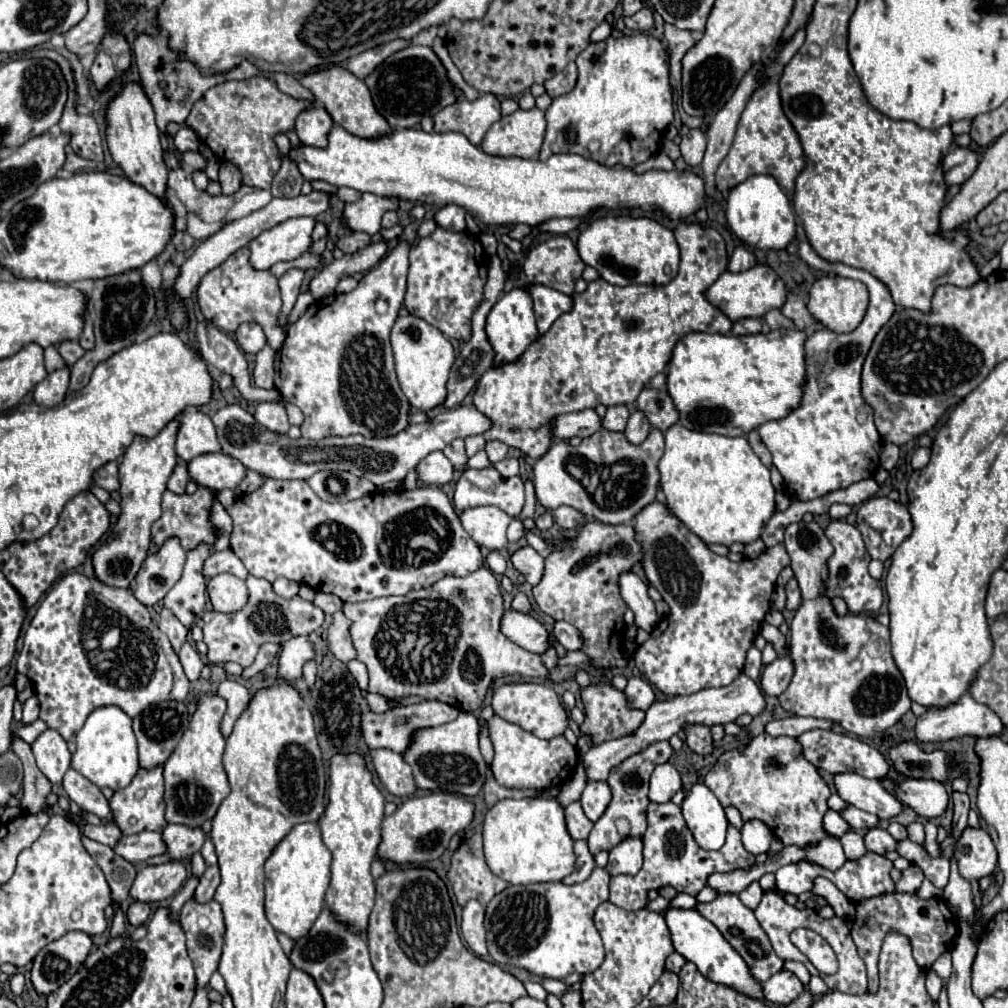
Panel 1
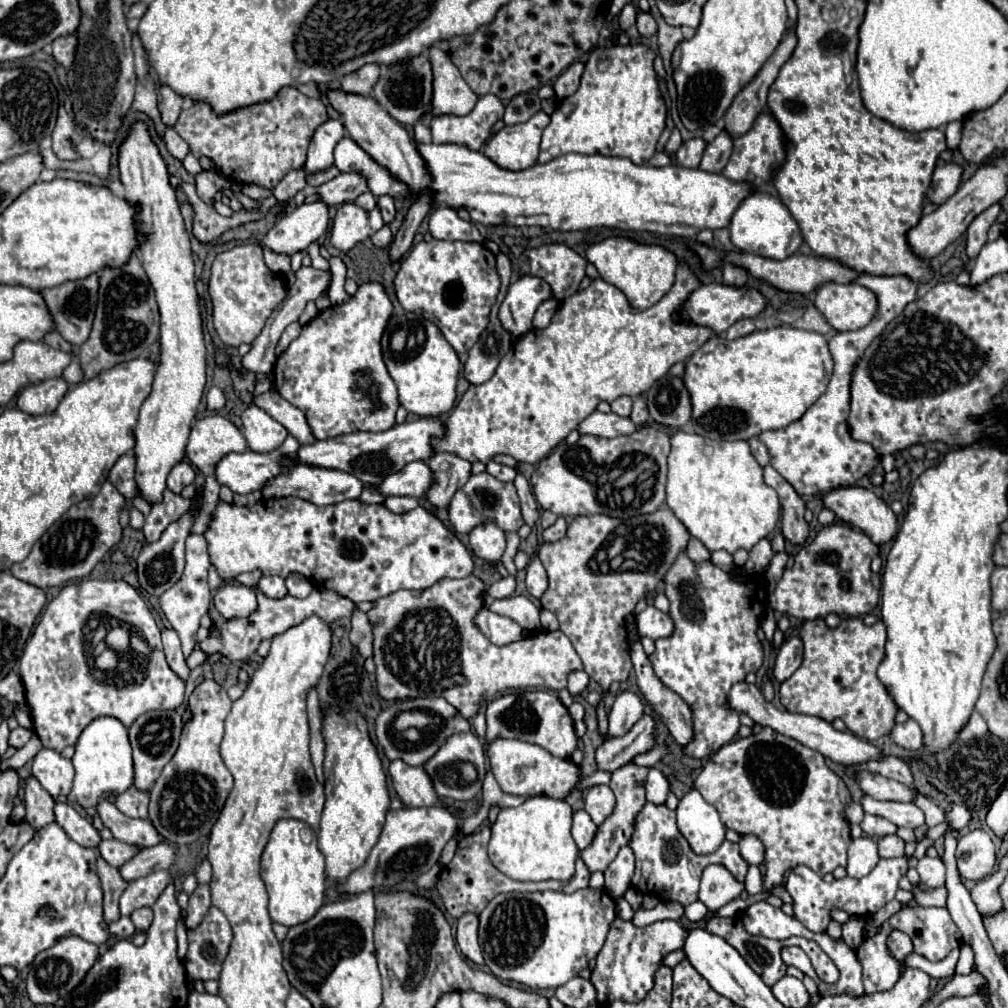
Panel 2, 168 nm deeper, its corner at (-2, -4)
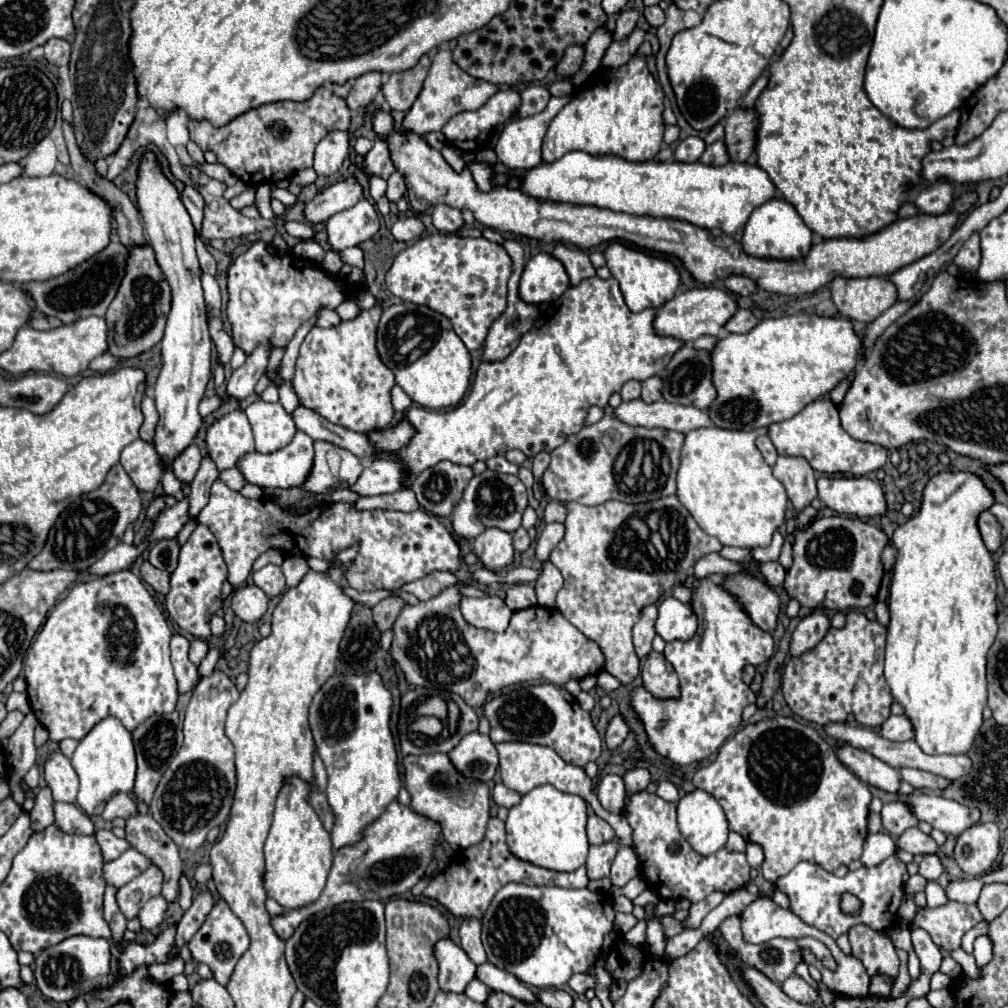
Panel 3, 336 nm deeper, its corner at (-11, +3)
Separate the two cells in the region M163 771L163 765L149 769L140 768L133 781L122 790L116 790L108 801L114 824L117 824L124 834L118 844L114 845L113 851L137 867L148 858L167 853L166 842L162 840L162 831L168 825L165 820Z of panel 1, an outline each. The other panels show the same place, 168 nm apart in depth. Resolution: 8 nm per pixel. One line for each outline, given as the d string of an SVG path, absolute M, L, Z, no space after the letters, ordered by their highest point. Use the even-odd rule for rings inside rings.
M163 765L153 768L140 768L133 781L122 790L116 790L108 801L114 824L119 826L124 835L138 834L143 831L162 833L168 825L165 820Z
M143 831L133 835L123 835L118 844L114 845L113 851L122 859L139 867L148 858L166 854L167 848L165 840L162 840L162 833Z

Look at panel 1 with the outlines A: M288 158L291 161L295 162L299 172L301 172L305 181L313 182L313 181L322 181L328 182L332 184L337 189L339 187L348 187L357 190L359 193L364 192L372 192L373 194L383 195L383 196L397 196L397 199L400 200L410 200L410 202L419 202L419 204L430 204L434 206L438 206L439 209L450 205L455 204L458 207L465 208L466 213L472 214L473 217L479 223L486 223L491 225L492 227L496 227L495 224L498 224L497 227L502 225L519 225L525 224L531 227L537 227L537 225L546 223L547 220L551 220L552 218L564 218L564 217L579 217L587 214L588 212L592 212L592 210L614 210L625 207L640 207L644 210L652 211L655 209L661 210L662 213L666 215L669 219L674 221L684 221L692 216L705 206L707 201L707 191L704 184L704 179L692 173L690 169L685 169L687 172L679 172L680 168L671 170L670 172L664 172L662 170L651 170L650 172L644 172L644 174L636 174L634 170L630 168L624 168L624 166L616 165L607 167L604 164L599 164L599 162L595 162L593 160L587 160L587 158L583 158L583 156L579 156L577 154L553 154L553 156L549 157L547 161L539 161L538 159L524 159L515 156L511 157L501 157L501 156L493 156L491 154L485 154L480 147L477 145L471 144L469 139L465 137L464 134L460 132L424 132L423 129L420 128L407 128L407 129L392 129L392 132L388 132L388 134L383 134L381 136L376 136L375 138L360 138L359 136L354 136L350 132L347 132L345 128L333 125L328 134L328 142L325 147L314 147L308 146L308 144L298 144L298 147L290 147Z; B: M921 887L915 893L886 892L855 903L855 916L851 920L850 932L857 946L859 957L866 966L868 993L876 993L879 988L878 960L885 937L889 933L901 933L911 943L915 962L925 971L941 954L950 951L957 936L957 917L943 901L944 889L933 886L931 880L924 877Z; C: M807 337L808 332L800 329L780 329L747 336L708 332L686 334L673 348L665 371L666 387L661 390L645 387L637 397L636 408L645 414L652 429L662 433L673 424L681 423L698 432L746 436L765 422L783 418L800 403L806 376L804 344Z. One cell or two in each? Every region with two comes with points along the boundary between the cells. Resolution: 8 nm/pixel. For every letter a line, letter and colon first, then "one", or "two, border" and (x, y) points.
A: one
B: two, border (915, 893), (927, 899), (931, 897), (941, 898)
C: two, border (666, 387), (665, 389), (678, 414), (678, 422)

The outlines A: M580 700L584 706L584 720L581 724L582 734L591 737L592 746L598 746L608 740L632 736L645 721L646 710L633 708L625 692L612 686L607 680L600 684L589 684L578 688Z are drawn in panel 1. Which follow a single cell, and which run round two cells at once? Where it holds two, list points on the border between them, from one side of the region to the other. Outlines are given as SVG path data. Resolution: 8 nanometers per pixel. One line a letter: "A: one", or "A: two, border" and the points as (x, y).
A: one

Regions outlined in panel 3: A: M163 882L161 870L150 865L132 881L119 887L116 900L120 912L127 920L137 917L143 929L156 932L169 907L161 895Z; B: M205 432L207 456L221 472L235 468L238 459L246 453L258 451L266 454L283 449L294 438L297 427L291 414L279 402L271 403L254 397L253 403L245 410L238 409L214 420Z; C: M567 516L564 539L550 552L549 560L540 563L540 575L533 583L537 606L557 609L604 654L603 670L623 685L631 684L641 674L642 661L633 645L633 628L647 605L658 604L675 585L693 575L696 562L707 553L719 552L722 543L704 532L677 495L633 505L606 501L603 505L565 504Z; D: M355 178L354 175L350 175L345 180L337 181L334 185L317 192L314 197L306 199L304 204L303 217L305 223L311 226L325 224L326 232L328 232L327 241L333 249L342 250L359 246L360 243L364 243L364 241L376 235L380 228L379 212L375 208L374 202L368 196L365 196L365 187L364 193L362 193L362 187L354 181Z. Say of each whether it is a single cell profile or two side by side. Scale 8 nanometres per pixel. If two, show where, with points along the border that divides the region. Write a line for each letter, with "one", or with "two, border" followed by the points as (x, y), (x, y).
A: two, border (160, 895), (152, 896), (138, 910), (137, 916)
B: two, border (245, 410), (251, 430), (255, 450)
C: two, border (548, 560), (563, 578), (562, 585), (555, 597), (555, 608)
D: two, border (364, 196), (348, 208), (336, 212), (325, 224)

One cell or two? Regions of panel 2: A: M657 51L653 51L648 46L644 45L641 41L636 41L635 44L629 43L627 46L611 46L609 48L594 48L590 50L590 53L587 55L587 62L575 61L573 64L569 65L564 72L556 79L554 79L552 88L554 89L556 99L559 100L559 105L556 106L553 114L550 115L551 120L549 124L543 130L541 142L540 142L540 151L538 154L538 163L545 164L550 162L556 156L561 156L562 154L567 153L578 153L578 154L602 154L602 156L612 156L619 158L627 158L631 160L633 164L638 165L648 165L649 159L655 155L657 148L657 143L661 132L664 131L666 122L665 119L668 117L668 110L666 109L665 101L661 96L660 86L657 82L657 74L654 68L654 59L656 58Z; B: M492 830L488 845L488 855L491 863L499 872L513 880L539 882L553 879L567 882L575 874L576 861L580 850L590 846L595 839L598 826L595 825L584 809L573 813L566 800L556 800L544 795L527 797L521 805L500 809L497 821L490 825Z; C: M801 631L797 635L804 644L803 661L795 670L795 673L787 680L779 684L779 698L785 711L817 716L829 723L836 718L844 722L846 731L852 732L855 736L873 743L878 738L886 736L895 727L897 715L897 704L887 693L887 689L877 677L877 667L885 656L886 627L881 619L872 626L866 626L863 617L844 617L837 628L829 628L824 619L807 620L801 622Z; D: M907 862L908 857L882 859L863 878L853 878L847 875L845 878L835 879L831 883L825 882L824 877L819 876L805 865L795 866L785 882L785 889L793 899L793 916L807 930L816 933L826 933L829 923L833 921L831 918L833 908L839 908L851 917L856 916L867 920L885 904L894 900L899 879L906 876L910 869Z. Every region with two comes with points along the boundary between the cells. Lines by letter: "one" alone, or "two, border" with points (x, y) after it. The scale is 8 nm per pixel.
A: two, border (585, 63), (578, 88), (571, 95), (559, 101)
B: two, border (573, 813), (571, 815), (571, 834), (579, 850)
C: one
D: one

